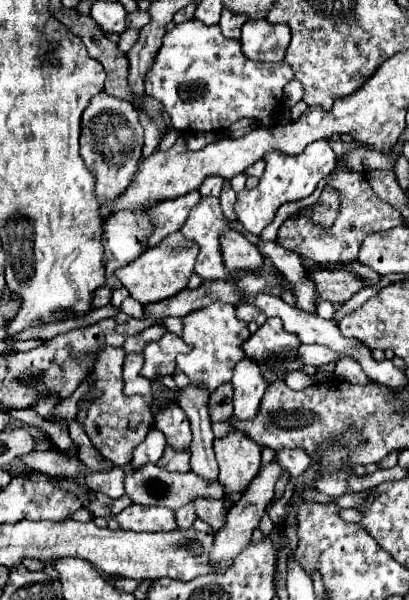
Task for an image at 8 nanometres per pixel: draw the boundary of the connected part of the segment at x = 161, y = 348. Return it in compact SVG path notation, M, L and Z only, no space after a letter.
M165 333L159 341L151 341L143 349L143 369L141 373L149 379L157 375L173 375L177 353L187 353L189 345L175 333Z

